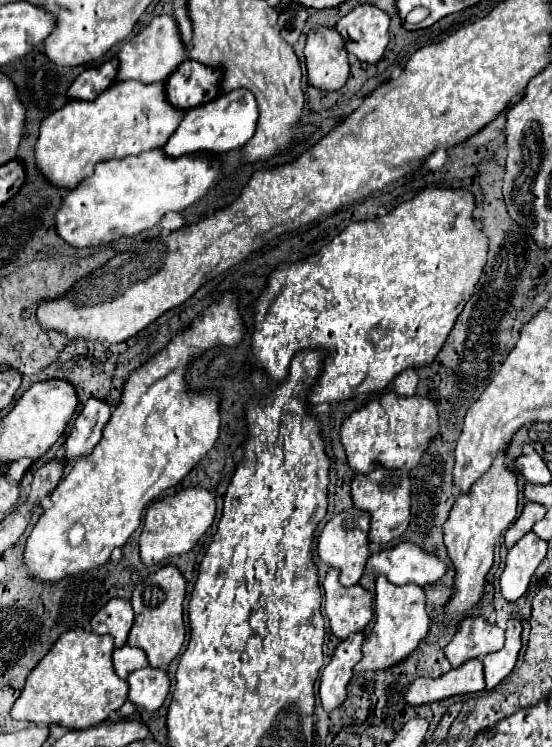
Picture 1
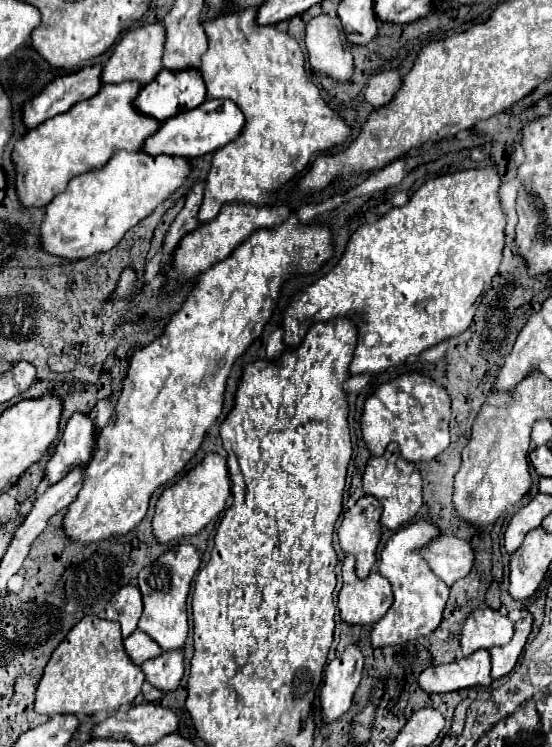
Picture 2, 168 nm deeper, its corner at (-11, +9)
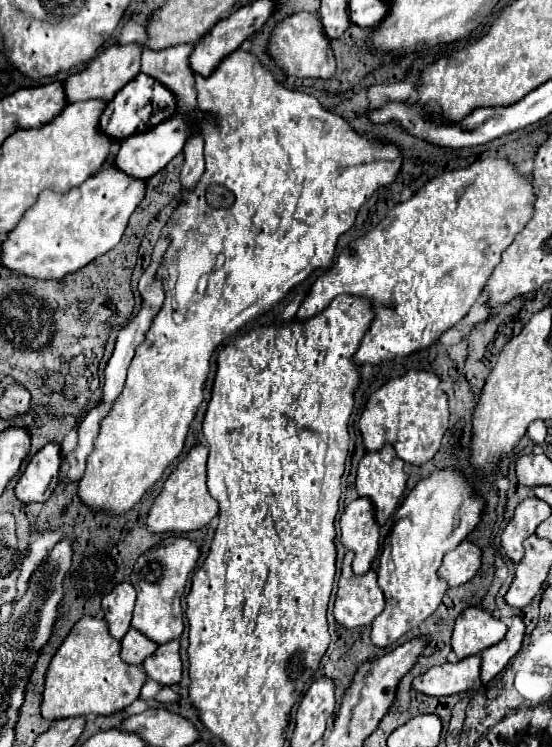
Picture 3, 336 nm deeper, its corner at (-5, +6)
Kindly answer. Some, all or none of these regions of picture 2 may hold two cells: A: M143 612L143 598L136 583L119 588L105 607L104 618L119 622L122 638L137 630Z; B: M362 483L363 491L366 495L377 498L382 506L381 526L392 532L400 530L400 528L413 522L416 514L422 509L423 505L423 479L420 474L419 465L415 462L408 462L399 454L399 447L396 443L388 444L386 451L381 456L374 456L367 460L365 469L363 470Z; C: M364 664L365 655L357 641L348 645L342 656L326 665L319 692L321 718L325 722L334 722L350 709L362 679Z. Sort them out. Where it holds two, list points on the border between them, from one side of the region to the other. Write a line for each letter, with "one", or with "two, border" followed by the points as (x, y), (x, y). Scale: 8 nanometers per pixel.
A: one
B: one
C: one

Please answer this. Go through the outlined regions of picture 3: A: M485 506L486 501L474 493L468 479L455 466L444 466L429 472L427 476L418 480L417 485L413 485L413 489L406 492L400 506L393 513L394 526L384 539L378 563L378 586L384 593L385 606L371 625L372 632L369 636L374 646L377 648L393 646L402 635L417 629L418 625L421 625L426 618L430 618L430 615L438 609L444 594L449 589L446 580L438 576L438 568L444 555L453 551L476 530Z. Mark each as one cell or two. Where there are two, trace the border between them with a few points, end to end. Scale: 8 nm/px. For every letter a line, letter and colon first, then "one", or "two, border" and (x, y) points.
A: one

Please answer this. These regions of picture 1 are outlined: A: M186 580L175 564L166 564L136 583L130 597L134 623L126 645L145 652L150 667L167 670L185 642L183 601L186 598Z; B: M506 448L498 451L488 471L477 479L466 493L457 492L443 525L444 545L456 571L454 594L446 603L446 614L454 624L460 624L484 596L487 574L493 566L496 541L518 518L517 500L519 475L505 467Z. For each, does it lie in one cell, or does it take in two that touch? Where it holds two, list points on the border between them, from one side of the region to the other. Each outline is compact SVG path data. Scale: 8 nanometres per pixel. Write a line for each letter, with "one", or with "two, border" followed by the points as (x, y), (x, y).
A: one
B: one

